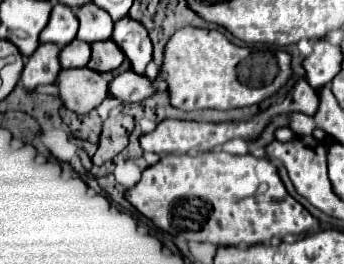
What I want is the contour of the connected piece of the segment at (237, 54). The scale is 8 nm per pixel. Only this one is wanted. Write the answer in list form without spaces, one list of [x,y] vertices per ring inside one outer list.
[[[205,27],[179,29],[167,43],[163,61],[163,71],[167,73],[167,83],[171,91],[171,103],[183,111],[249,107],[275,95],[283,85],[287,85],[287,81],[293,75],[291,55],[287,51],[275,49],[275,63],[279,71],[273,77],[273,81],[267,81],[261,87],[245,85],[239,77],[239,65],[249,55],[251,55],[249,47],[233,45],[219,29],[205,29]]]

